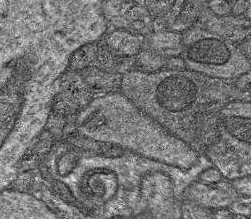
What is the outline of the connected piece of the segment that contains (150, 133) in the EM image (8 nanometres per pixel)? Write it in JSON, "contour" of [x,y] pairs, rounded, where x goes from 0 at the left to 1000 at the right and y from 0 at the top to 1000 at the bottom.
{"contour":[[[482,416],[375,438],[363,466],[299,525],[303,598],[386,648],[438,653],[570,717],[721,772],[773,758],[793,703],[669,603],[614,543],[554,502]]]}

